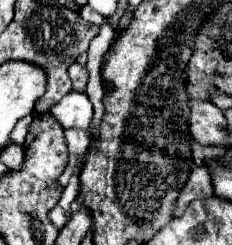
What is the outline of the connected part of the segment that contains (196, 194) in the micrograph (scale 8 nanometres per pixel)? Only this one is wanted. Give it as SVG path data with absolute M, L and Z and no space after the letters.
M198 166L190 172L188 182L180 190L172 216L174 218L182 216L192 200L198 200L198 198L204 200L204 198L212 198L212 196L214 196L214 192L212 192L212 180L208 176L208 170L206 170L206 166Z

